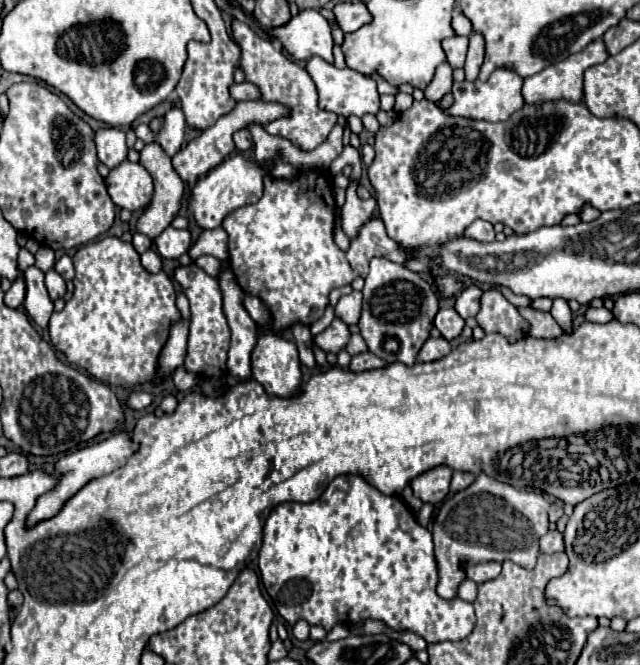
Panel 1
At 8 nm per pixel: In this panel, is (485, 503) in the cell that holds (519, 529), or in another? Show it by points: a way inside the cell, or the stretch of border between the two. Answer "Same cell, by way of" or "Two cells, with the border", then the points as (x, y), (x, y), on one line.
Same cell, by way of (502, 515)

